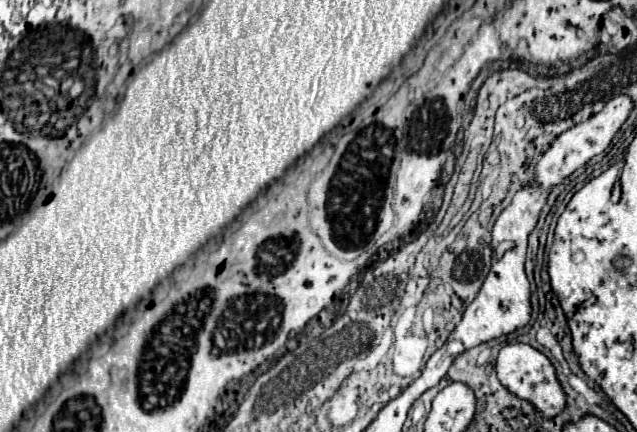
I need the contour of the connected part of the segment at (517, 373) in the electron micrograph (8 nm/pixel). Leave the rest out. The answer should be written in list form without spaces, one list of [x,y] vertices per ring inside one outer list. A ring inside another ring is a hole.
[[[507,344],[501,348],[499,356],[497,356],[497,378],[499,382],[513,392],[515,396],[521,396],[529,402],[533,402],[533,406],[543,414],[543,416],[555,416],[563,406],[565,406],[565,394],[561,390],[561,384],[555,376],[555,368],[551,366],[551,362],[547,360],[545,354],[541,354],[539,350],[535,350],[529,344]]]

